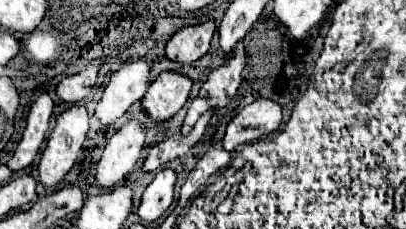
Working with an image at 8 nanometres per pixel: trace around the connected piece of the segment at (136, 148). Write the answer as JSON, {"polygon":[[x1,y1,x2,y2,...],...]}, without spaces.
{"polygon":[[135,119,127,121,105,145,103,157,97,167,97,183,101,187,113,187,129,177,135,163,141,157,145,145,143,125]]}

